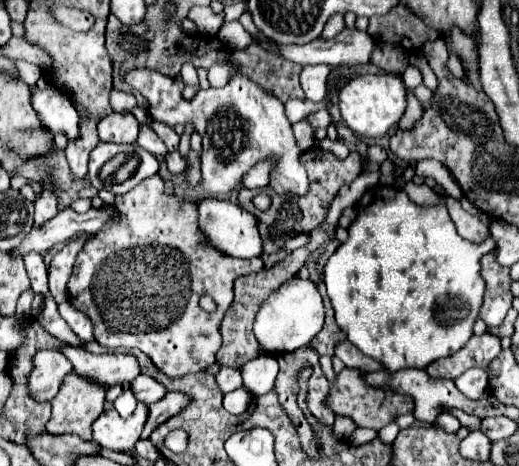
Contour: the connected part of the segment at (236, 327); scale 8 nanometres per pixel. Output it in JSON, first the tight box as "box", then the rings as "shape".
{"box":[216,226,336,368],"shape":[[[320,226],[320,228],[316,228],[316,230],[310,232],[312,238],[310,238],[310,242],[308,242],[304,248],[298,248],[298,250],[290,252],[282,262],[274,264],[272,268],[264,268],[264,270],[260,270],[260,272],[256,272],[256,274],[236,278],[236,282],[234,282],[234,300],[232,300],[230,308],[226,310],[226,316],[224,316],[222,324],[220,324],[222,348],[220,348],[218,354],[216,354],[216,360],[218,360],[218,362],[222,362],[224,366],[240,368],[240,366],[244,366],[248,360],[252,360],[252,358],[256,358],[256,356],[260,354],[260,344],[258,344],[258,340],[254,338],[254,332],[252,332],[252,322],[254,322],[254,316],[256,316],[260,304],[262,304],[282,282],[286,282],[286,280],[290,280],[294,274],[298,274],[298,270],[306,264],[308,256],[310,256],[334,230],[336,230],[336,228],[324,228],[324,226]]]}

